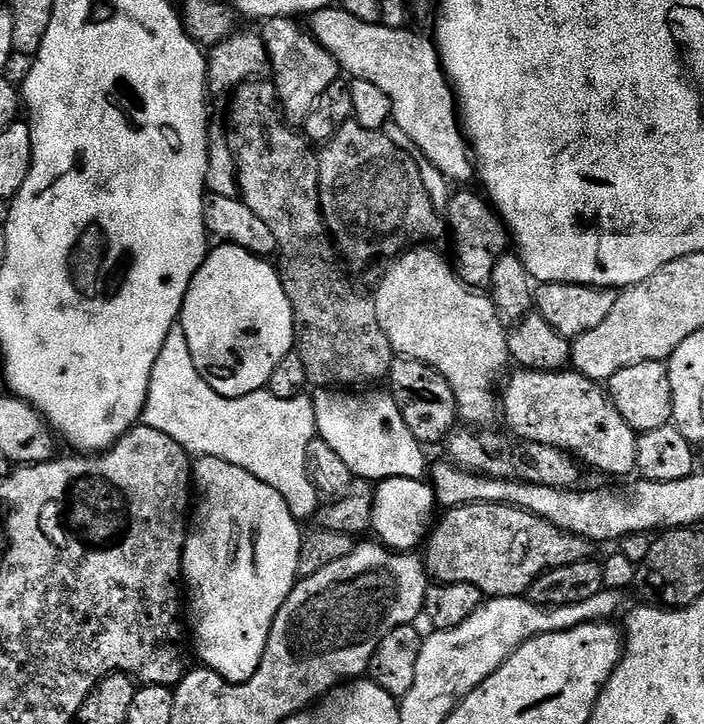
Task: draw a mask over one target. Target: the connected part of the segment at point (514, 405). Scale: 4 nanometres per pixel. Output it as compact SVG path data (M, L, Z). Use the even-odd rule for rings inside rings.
M516 370L512 377L507 377L508 385L502 392L502 420L508 423L508 428L528 444L550 446L568 453L581 465L589 464L608 476L628 476L636 472L638 462L637 432L618 414L614 402L607 391L597 381L575 370L561 370L559 372L530 372Z

